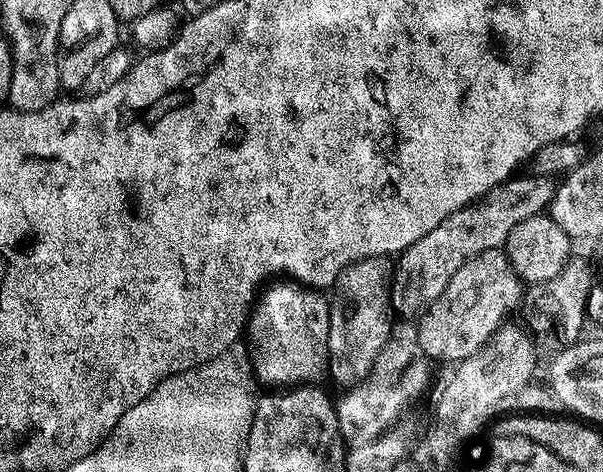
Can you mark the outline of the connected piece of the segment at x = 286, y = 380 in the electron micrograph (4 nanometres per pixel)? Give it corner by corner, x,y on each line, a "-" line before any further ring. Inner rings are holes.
286,283
290,285
274,285
270,289
270,321
254,321
245,326
245,336
250,336
250,354
248,360
252,366
253,376
256,378
257,384
274,385
270,387
298,387
303,383
314,383
321,373
325,374
328,369
328,350
326,344
328,343
328,323
330,322
330,306
329,300
325,301
322,298
323,294
313,287
307,287
301,283

